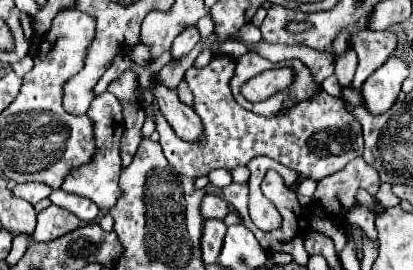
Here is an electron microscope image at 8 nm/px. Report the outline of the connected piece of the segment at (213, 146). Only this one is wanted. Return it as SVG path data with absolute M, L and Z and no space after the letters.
M216 55L206 65L206 69L196 69L192 65L186 71L188 89L194 95L192 109L196 111L196 115L204 125L202 137L194 143L178 138L154 103L144 107L144 113L156 121L156 131L160 133L160 145L172 169L190 179L196 179L208 175L212 169L218 167L234 169L242 163L248 163L252 157L266 155L298 171L298 175L302 177L320 181L322 177L344 169L352 159L362 155L364 139L360 123L356 121L356 117L352 117L352 113L348 113L346 103L342 99L336 99L320 89L316 97L300 101L300 105L292 109L284 109L280 117L260 117L240 107L232 97L230 79L234 69L236 63L232 61L232 57Z

